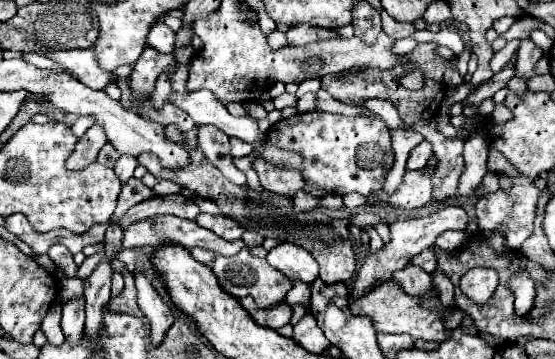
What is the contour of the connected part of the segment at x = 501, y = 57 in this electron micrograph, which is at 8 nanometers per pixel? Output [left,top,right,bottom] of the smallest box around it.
[491,39,519,73]

